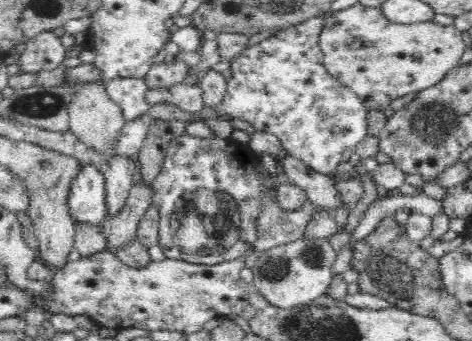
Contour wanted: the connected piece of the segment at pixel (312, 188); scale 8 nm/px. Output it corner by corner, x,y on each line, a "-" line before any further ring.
290,155
284,158
283,166
288,182
303,189
309,201
331,211
341,206
341,199
333,183
336,177
317,172
299,158

